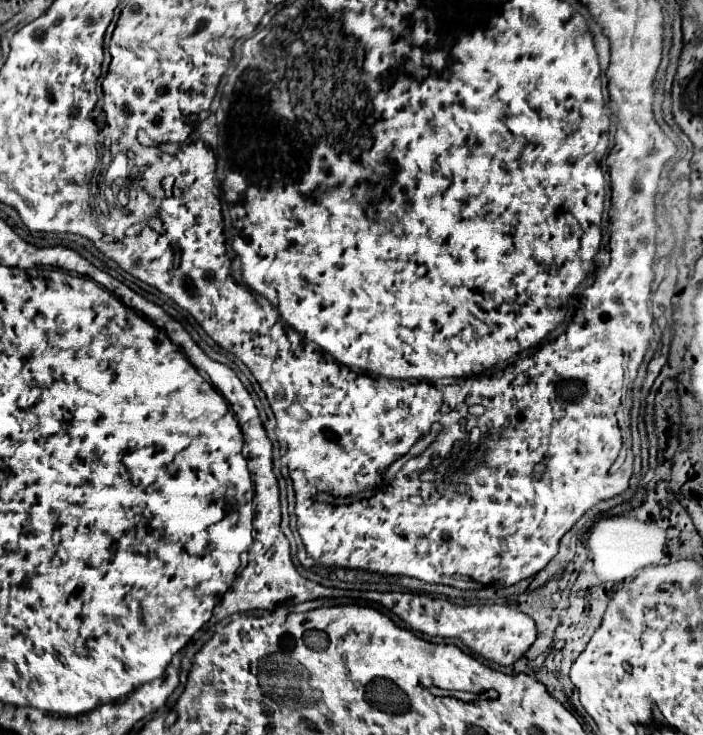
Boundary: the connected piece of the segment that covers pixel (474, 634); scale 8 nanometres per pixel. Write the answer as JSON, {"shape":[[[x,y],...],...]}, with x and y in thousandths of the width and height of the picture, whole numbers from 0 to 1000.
{"shape":[[[505,804],[502,812],[536,818],[556,829],[565,839],[570,839],[585,856],[599,859],[613,867],[633,867],[633,869],[656,869],[670,886],[679,891],[704,899],[707,905],[727,907],[738,899],[764,867],[761,848],[752,837],[741,834],[731,823],[667,823],[653,826],[637,816],[616,815],[606,808],[587,805],[536,807],[536,804]]]}

